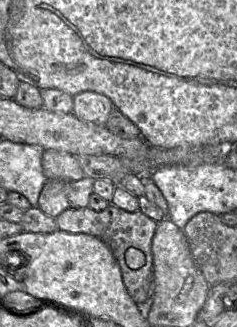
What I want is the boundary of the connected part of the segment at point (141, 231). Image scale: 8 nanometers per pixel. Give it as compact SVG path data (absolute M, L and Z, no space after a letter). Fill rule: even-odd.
M110 204L105 210L96 212L89 207L70 208L61 213L56 222L59 230L72 234L86 234L103 241L117 260L123 283L135 303L143 304L153 297L152 239L158 222L140 210L127 212Z

